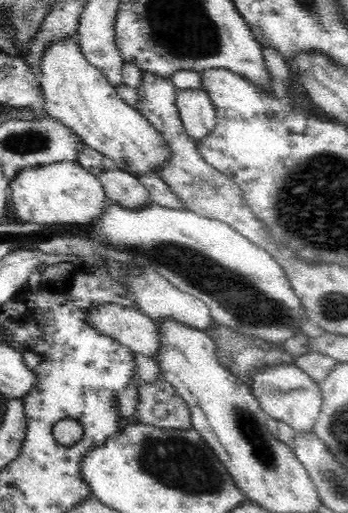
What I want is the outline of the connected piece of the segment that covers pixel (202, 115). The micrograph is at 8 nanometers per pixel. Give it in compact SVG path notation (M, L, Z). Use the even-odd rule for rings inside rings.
M202 88L177 90L175 104L183 128L193 141L205 139L215 128L215 105Z

